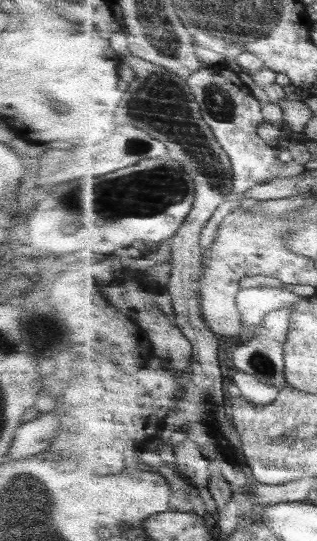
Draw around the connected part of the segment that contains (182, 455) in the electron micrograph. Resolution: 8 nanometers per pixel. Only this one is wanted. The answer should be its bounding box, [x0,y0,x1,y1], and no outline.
[174,440,219,514]

